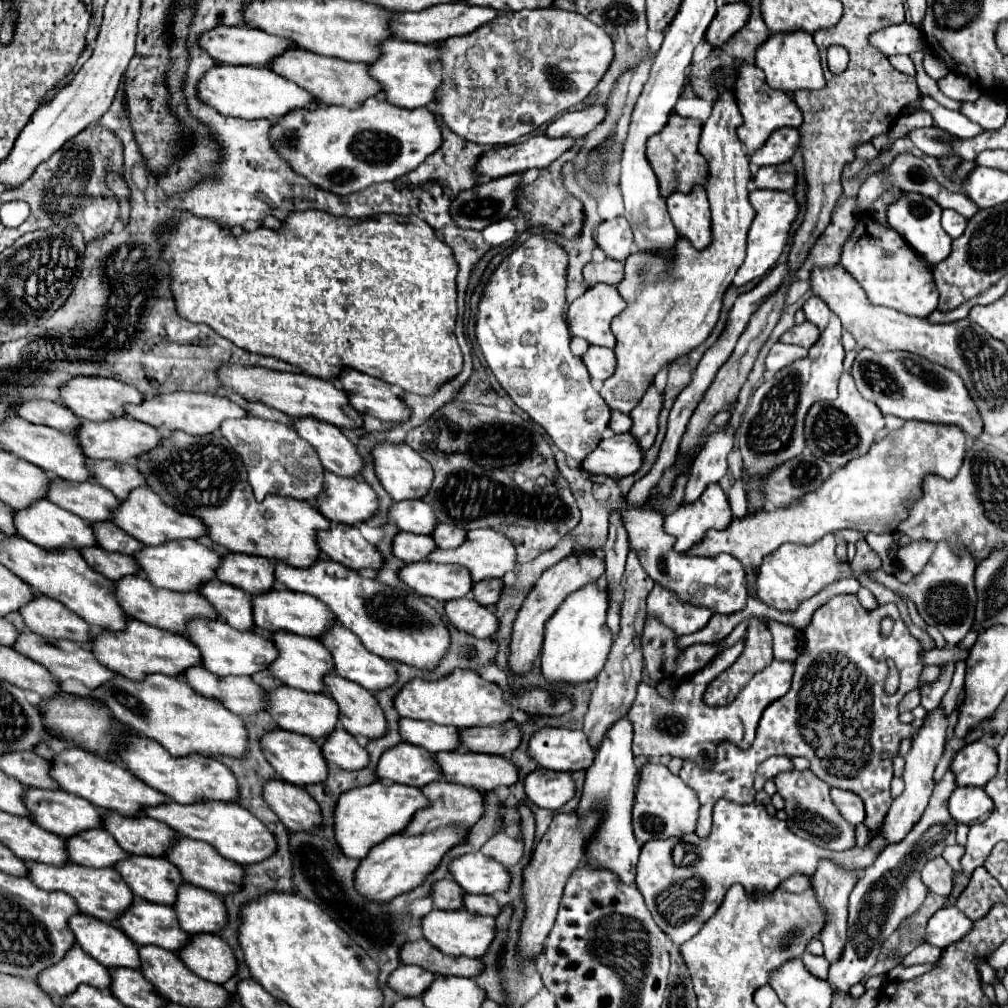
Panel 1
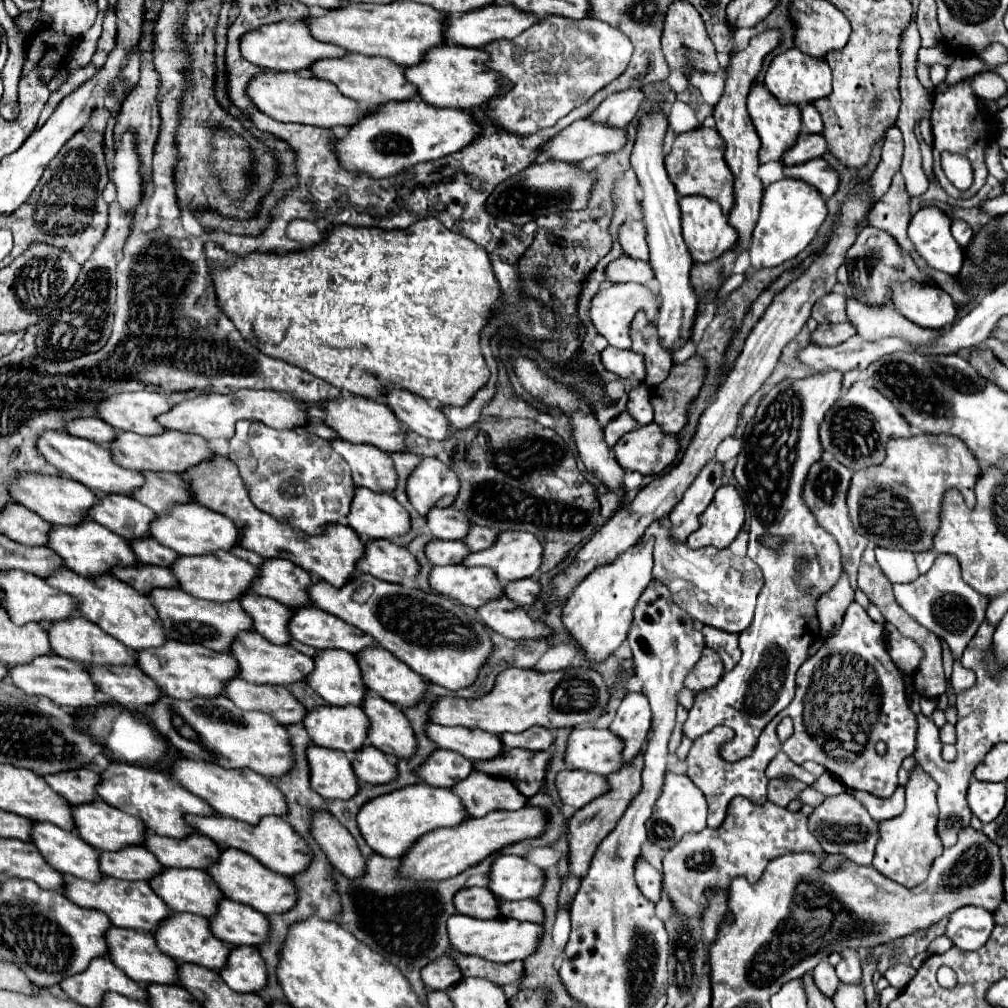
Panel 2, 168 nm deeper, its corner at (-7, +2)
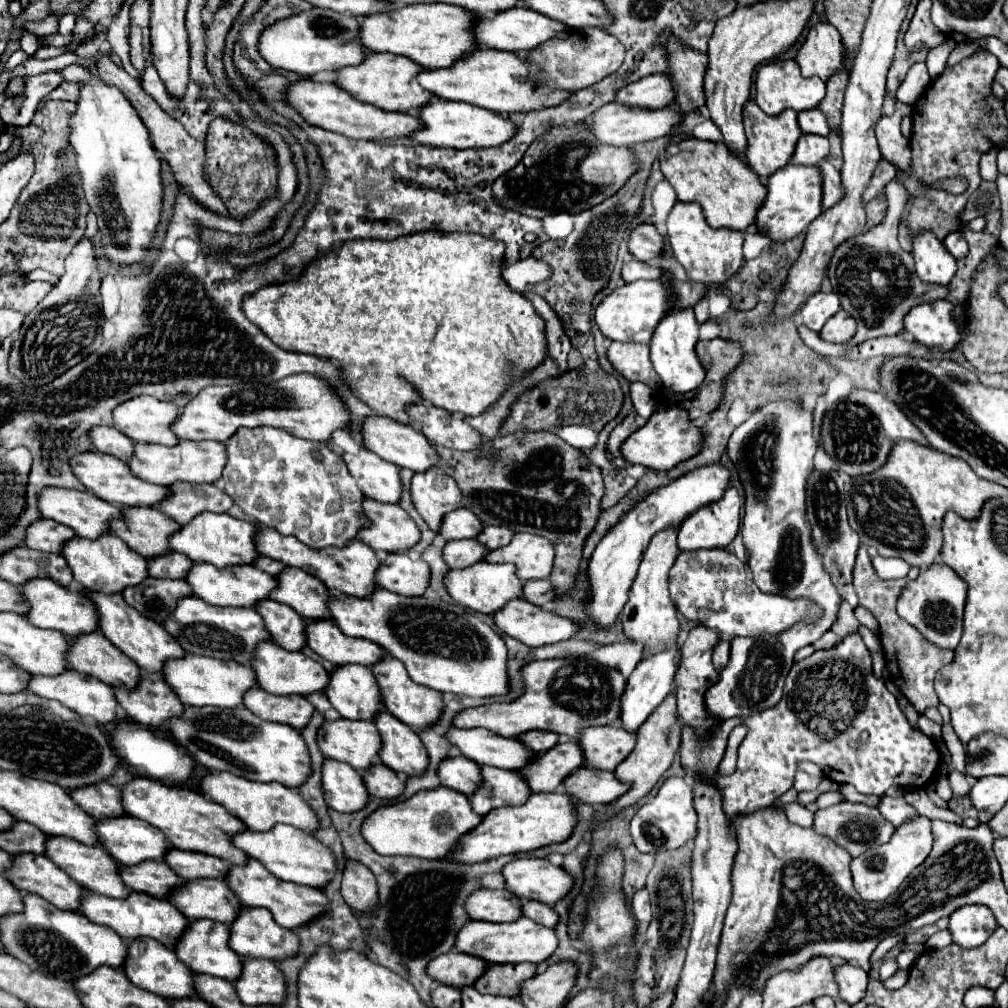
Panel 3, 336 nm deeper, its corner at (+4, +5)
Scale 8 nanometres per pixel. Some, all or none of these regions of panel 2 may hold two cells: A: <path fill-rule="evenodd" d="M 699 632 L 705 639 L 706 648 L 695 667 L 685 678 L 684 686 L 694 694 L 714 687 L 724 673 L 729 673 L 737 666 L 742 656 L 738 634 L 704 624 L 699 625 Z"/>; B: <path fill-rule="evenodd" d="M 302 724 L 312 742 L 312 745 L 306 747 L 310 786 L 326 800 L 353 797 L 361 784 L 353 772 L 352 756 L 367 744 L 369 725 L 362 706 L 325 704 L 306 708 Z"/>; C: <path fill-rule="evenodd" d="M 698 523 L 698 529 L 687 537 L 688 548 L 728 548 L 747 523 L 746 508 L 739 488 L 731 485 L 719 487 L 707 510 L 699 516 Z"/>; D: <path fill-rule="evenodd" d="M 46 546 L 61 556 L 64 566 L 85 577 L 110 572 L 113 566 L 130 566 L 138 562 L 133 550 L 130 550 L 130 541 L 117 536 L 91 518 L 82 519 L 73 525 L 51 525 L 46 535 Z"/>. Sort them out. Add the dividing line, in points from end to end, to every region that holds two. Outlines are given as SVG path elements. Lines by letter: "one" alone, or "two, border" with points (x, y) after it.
A: two, border (706, 648), (711, 649), (719, 657), (724, 672)
B: two, border (312, 744), (336, 748), (352, 755)
C: one
D: one

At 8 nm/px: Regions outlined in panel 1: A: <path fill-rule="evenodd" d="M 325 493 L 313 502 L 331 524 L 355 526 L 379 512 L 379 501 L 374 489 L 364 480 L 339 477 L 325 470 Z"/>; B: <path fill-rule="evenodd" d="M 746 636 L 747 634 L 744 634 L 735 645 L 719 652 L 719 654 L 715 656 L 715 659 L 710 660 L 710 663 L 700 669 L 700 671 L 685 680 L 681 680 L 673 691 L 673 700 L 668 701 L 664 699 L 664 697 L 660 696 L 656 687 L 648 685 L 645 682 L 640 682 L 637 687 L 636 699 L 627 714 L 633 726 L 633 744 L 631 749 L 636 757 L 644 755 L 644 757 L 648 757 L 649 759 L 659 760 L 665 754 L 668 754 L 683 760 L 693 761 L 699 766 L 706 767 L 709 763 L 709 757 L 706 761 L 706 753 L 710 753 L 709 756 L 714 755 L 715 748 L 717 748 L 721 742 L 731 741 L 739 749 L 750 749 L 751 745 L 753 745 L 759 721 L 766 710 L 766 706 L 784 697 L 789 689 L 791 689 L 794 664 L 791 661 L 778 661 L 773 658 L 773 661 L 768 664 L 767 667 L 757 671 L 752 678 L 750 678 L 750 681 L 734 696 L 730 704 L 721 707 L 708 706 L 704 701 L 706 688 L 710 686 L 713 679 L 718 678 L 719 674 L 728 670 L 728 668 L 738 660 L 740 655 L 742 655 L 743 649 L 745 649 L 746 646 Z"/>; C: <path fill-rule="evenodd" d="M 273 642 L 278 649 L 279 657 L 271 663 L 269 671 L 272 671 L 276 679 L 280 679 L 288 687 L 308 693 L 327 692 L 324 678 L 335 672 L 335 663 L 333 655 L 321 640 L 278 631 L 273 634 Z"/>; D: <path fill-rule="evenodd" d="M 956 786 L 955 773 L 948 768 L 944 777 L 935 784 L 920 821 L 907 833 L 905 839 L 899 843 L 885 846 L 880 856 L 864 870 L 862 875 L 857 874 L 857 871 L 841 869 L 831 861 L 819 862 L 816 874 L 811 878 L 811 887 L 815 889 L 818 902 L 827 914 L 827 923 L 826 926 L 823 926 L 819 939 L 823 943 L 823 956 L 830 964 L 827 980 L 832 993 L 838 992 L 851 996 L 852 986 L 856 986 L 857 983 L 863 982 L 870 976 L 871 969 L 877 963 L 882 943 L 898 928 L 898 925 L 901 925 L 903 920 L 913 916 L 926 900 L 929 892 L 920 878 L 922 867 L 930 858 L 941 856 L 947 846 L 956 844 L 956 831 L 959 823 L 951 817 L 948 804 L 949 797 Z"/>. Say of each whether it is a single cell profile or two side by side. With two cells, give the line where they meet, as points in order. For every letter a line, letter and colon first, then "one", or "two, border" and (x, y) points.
A: one
B: one
C: one
D: two, border (860, 875), (848, 896), (847, 937), (845, 944), (841, 955), (830, 964)

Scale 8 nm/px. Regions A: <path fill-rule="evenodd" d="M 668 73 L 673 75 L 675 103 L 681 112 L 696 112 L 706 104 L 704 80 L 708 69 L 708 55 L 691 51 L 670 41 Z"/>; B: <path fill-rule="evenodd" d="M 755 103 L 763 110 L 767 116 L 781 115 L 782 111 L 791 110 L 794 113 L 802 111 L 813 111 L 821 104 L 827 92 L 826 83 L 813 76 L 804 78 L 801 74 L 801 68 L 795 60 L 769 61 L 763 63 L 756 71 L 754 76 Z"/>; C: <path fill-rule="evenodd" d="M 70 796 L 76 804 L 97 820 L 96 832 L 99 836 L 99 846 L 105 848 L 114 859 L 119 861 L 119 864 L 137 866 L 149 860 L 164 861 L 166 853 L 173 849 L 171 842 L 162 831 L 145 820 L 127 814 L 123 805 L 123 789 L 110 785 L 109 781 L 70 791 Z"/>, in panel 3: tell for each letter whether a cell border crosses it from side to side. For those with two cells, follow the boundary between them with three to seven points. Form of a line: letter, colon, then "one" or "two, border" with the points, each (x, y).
A: one
B: one
C: two, border (129, 815), (113, 817), (97, 820)

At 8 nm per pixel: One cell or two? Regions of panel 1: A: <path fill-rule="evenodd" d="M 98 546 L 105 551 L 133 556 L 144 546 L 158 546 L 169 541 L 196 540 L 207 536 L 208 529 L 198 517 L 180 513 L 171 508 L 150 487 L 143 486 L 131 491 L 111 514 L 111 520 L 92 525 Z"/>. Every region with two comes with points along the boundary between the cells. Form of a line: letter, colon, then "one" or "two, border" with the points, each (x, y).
A: two, border (111, 519), (117, 526), (136, 538), (143, 546)

